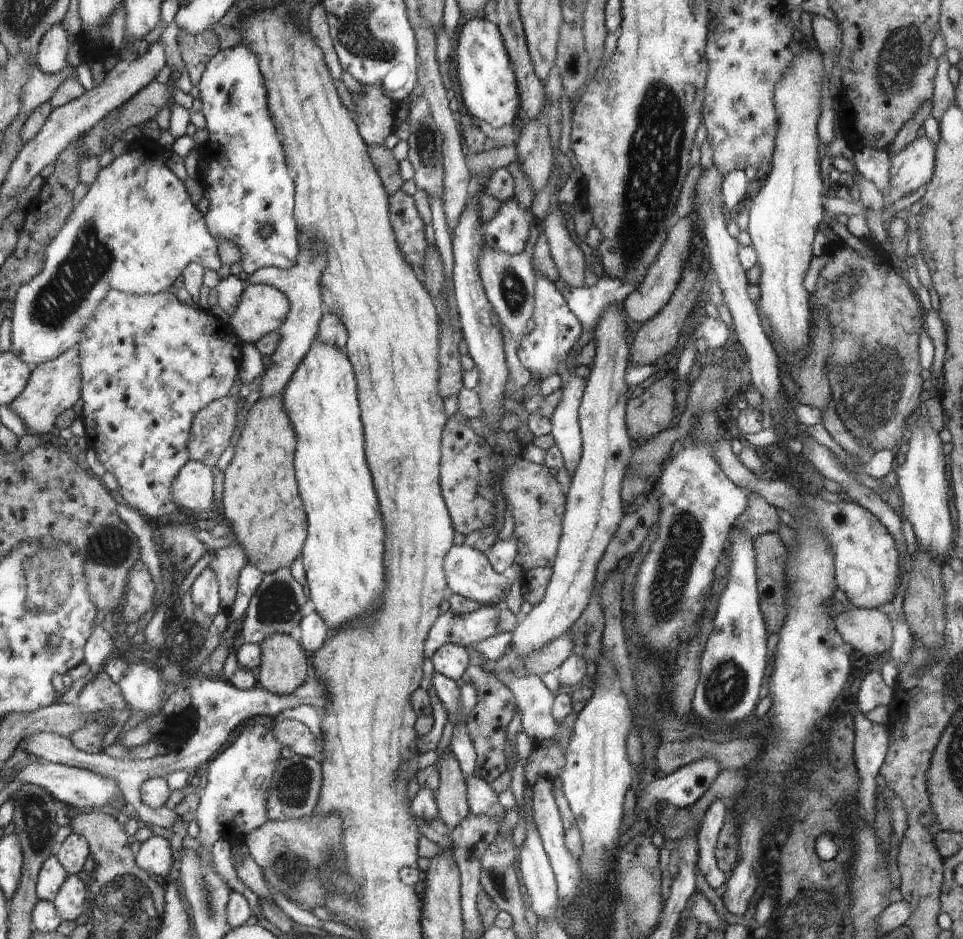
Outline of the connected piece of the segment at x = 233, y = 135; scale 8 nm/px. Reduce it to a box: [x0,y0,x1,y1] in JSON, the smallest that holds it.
[198,43,300,275]

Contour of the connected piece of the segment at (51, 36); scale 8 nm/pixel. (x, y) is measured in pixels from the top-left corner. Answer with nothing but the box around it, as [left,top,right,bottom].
[35,24,71,74]

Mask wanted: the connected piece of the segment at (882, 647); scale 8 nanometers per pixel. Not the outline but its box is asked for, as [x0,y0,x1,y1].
[832,606,896,655]

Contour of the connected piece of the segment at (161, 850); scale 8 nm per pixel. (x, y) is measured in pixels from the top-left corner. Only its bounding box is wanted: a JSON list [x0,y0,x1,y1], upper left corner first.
[135,836,172,879]

